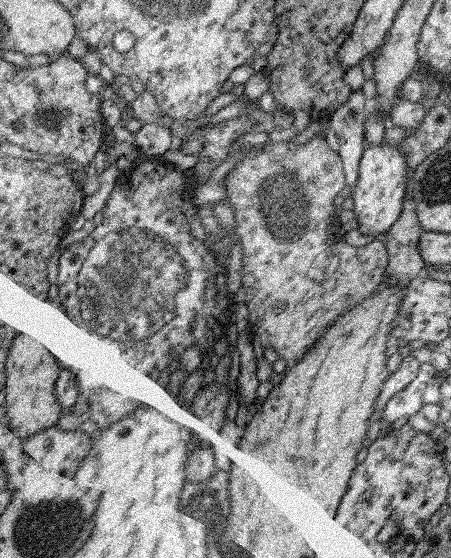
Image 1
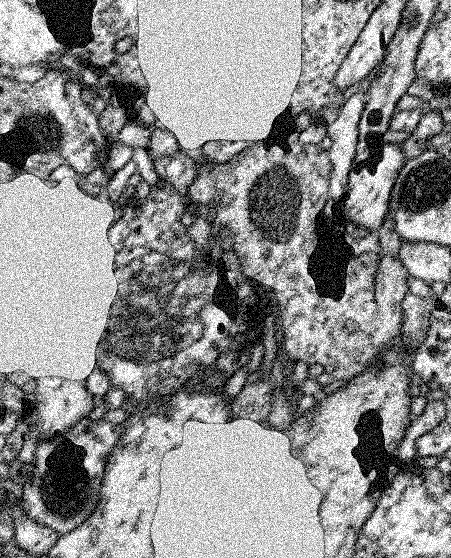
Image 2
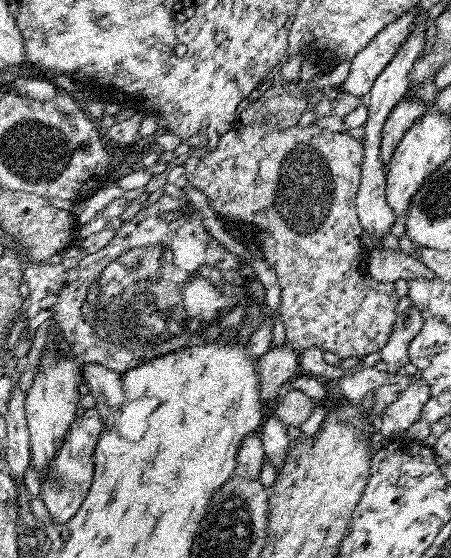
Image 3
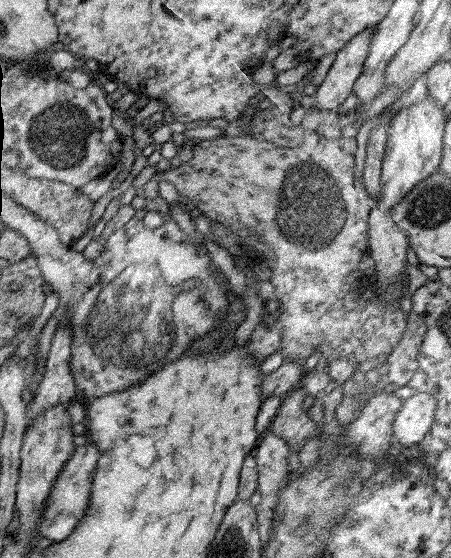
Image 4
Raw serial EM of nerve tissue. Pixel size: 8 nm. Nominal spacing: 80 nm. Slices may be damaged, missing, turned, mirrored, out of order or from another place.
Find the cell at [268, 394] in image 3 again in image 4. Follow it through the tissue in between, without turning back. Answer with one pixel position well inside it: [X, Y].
[285, 381]

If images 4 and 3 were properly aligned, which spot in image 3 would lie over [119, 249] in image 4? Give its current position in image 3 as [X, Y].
[126, 240]

